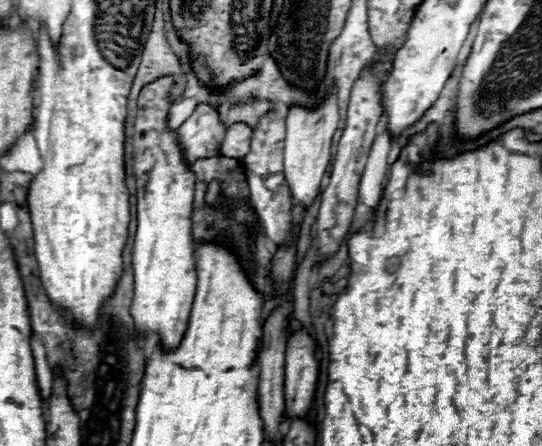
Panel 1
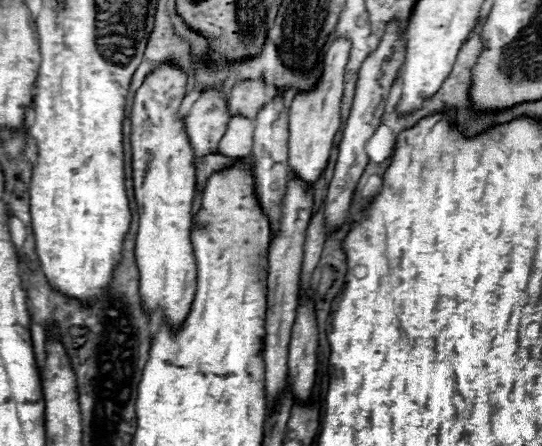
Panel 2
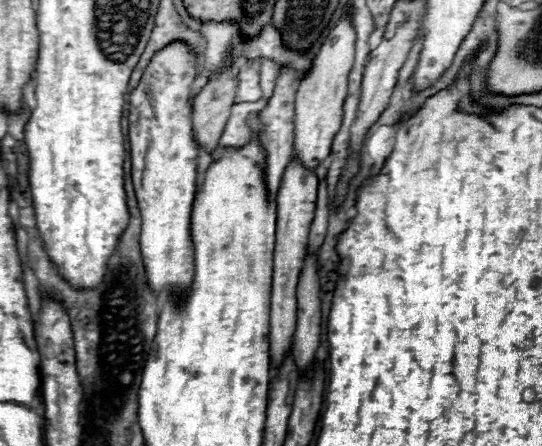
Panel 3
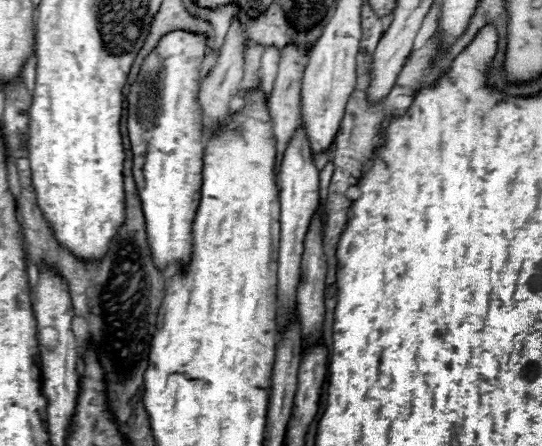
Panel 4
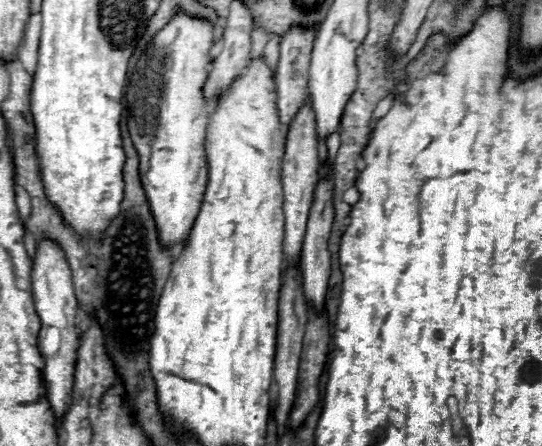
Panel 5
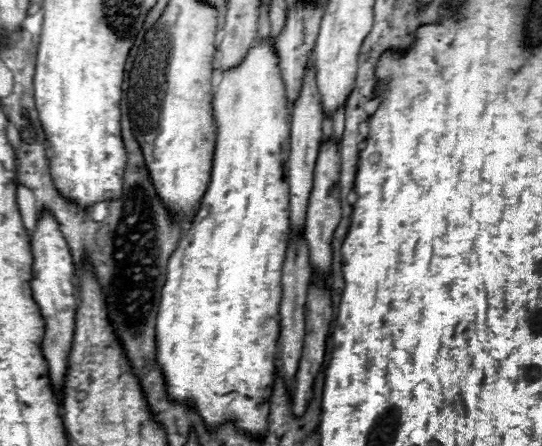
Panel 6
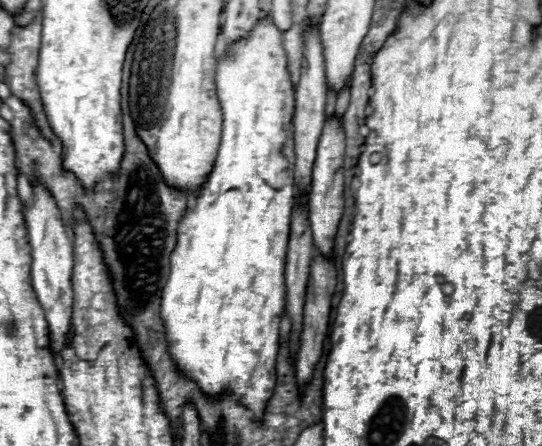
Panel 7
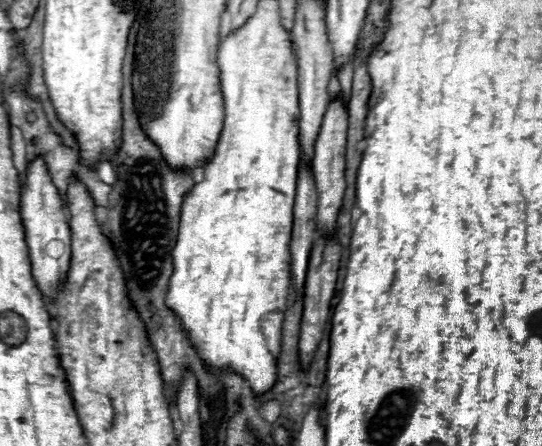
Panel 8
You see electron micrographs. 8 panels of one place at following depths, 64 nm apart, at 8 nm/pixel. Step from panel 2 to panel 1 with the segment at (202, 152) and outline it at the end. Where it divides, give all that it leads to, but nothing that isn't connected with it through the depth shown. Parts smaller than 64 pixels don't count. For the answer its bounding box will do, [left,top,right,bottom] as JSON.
[178,104,226,164]

